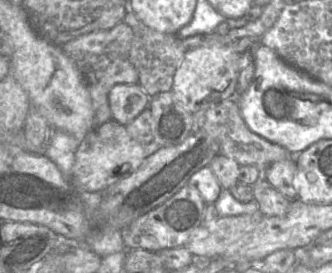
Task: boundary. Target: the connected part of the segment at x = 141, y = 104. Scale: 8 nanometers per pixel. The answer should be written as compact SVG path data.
M115 84L109 91L111 119L126 126L148 107L150 96L137 84Z

